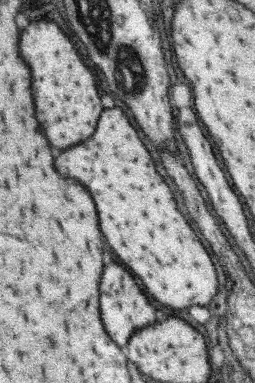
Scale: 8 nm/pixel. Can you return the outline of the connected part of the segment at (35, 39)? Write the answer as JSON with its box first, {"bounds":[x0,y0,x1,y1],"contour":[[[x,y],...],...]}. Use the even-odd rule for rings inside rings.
{"bounds":[20,21,102,149],"contour":[[[38,21],[28,25],[20,35],[20,55],[30,65],[32,71],[32,95],[36,105],[36,119],[42,125],[44,133],[56,145],[54,127],[60,119],[60,149],[68,149],[84,139],[88,139],[94,129],[96,121],[102,113],[100,95],[96,89],[96,81],[90,69],[82,63],[70,39],[62,33],[56,23]]]}

